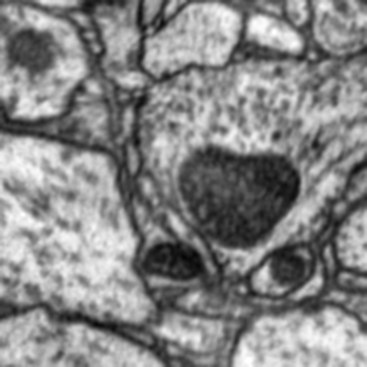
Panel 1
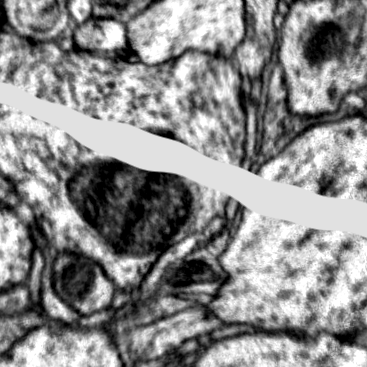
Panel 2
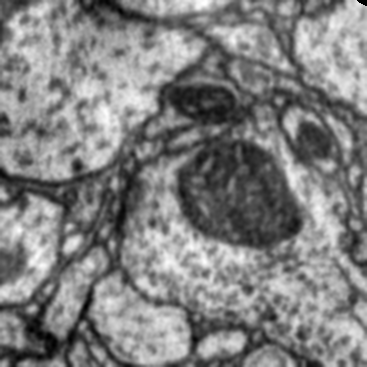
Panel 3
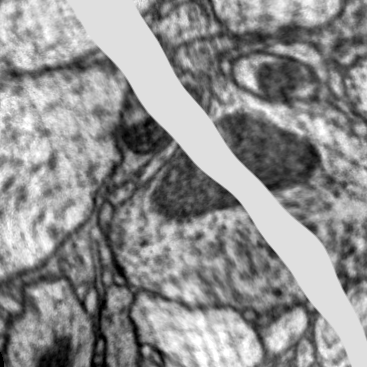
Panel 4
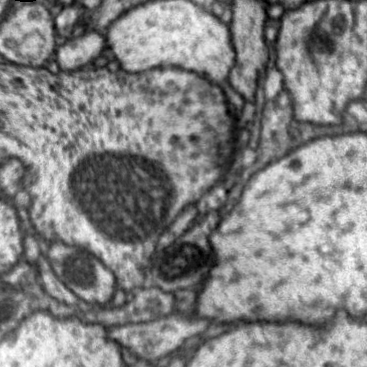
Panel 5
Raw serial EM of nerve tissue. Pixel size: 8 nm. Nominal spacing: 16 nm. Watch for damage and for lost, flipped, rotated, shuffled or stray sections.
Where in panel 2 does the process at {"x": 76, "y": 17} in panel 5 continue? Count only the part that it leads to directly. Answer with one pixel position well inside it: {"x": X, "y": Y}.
{"x": 80, "y": 6}

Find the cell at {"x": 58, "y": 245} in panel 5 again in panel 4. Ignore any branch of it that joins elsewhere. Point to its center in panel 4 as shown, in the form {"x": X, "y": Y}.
{"x": 273, "y": 78}

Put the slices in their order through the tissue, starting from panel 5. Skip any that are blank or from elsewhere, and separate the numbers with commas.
5, 3, 4, 1, 2

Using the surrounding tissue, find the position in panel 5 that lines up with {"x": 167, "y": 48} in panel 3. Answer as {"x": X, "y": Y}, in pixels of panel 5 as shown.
{"x": 233, "y": 299}

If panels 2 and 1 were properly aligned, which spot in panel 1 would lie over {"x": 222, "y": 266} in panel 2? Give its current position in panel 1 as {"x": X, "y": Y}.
{"x": 137, "y": 249}

